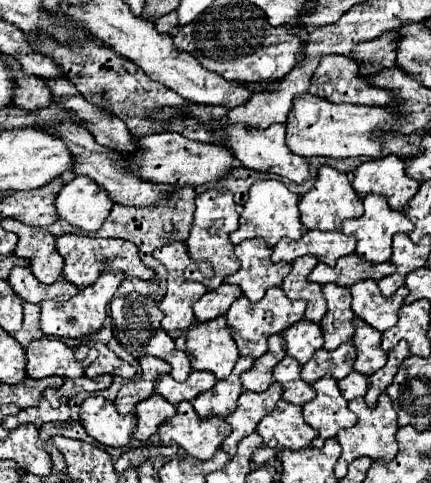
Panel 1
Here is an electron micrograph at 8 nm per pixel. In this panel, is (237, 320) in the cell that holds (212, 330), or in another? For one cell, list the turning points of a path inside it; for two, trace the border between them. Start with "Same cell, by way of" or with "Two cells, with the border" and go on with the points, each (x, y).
Two cells, with the border (225, 316), (225, 319), (227, 320), (227, 325), (229, 325), (231, 333), (233, 334), (233, 339), (237, 344), (240, 357)

